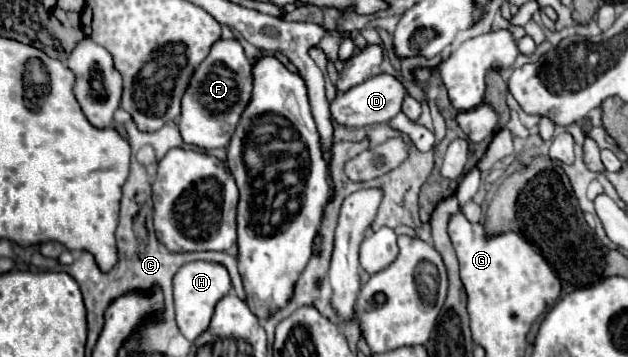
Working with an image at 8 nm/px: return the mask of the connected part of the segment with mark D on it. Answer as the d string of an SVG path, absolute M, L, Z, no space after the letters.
M376 74L368 78L366 82L354 86L352 90L338 94L334 102L330 104L330 112L332 112L332 118L342 126L360 128L360 126L370 126L370 124L382 124L382 122L392 120L400 112L404 94L406 94L406 88L394 76Z

